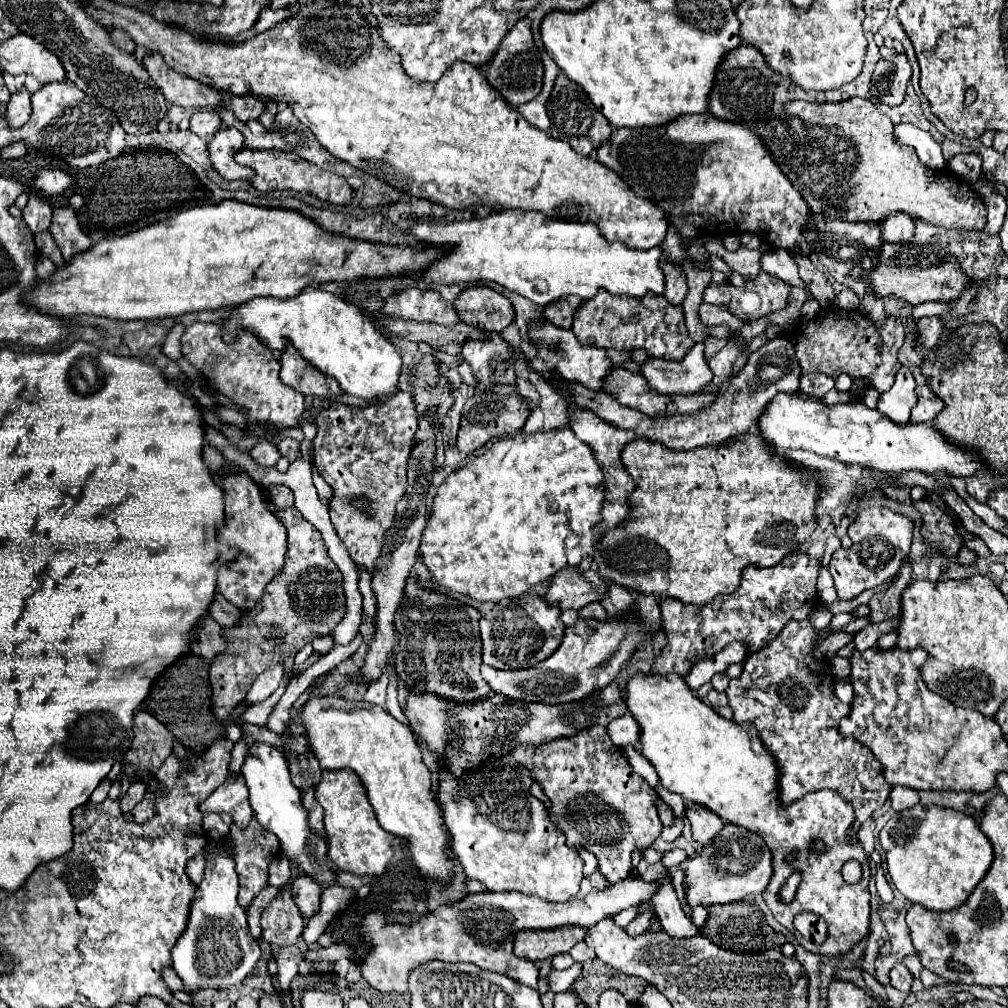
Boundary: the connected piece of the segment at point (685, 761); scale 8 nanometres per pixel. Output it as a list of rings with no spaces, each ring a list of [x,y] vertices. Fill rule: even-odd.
[[[674,672],[666,674],[666,676],[636,674],[628,682],[628,688],[626,688],[626,706],[628,706],[630,714],[634,716],[634,720],[642,728],[642,736],[640,736],[642,756],[648,758],[650,764],[656,768],[656,772],[660,776],[660,784],[668,792],[680,794],[690,804],[698,802],[698,804],[710,808],[712,812],[716,812],[722,818],[722,822],[736,824],[736,826],[742,826],[746,830],[752,830],[752,832],[760,834],[760,838],[766,842],[766,846],[772,852],[772,860],[776,860],[776,864],[772,866],[774,874],[770,878],[768,888],[762,892],[762,898],[766,900],[774,918],[782,926],[786,926],[792,934],[796,934],[798,942],[806,950],[816,952],[816,954],[824,954],[824,956],[842,956],[842,954],[850,952],[858,942],[862,942],[870,934],[870,892],[868,892],[870,868],[868,868],[868,856],[864,854],[858,840],[850,842],[850,828],[854,824],[854,810],[852,810],[850,802],[846,802],[846,798],[842,798],[834,790],[820,790],[820,792],[806,794],[802,798],[802,802],[792,802],[788,808],[782,806],[780,786],[778,786],[780,772],[778,772],[776,760],[766,750],[760,736],[756,734],[756,726],[736,724],[734,720],[722,718],[710,706],[706,706],[702,700],[694,698],[692,690],[684,682],[684,678],[674,674]],[[814,840],[824,842],[824,852],[816,852],[812,848]],[[792,850],[798,850],[798,856],[796,856],[794,862],[786,864],[784,858]],[[852,858],[858,860],[864,868],[864,878],[862,878],[860,884],[846,884],[844,878],[842,878],[842,866],[844,866],[846,860],[852,860]],[[796,870],[800,870],[800,874],[802,874],[802,882],[798,886],[796,898],[790,904],[782,904],[776,898],[776,894],[778,894],[780,886],[786,882],[786,878]],[[798,912],[814,912],[814,914],[820,914],[826,920],[828,940],[822,946],[810,944],[808,940],[804,940],[796,932],[796,928],[792,926],[792,920]]]

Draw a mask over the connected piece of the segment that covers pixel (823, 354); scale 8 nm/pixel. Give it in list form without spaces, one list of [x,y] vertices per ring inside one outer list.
[[[834,304],[820,308],[816,318],[800,322],[800,334],[792,336],[796,340],[796,358],[800,362],[802,376],[810,372],[822,372],[836,378],[840,372],[848,374],[852,380],[864,378],[870,388],[880,394],[890,390],[898,364],[898,350],[904,344],[906,330],[896,316],[886,314],[884,324],[878,328],[868,316],[858,310],[840,310]]]

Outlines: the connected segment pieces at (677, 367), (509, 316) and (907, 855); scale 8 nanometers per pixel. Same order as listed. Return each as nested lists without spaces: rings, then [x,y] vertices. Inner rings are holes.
[[[694,344],[682,362],[648,358],[648,362],[642,364],[642,374],[660,394],[676,396],[698,394],[712,380],[712,372],[704,360],[704,344]]]
[[[486,286],[464,290],[454,304],[460,320],[482,332],[502,332],[514,320],[514,306],[510,300]]]
[[[916,804],[894,814],[880,830],[880,844],[886,852],[888,874],[902,896],[936,912],[960,906],[994,860],[992,844],[978,822],[964,812],[940,806]]]

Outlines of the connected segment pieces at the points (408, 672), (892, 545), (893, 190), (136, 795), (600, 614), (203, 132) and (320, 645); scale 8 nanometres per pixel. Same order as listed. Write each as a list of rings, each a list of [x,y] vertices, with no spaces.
[[[410,580],[406,586],[406,598],[396,610],[396,630],[402,636],[396,646],[396,672],[400,680],[408,686],[408,690],[422,694],[436,694],[440,698],[448,698],[448,702],[460,702],[460,704],[484,700],[492,690],[480,676],[482,642],[480,642],[478,620],[480,612],[476,608],[458,604],[456,600],[442,594],[430,594],[428,590],[420,588],[414,580]]]
[[[872,506],[872,508],[860,510],[856,520],[848,528],[848,536],[852,538],[852,548],[836,550],[828,564],[828,570],[834,578],[838,598],[842,598],[842,600],[856,598],[860,592],[864,592],[868,588],[876,588],[878,584],[884,584],[884,582],[896,578],[896,574],[902,566],[902,560],[910,552],[912,528],[914,528],[914,522],[910,518],[896,514],[888,508]]]
[[[848,98],[834,104],[818,104],[794,100],[790,104],[772,104],[772,120],[760,120],[752,130],[766,144],[776,164],[784,176],[794,184],[794,188],[804,196],[814,214],[824,214],[826,218],[840,218],[846,222],[870,222],[878,224],[892,214],[904,212],[912,218],[924,220],[942,228],[956,230],[982,230],[986,226],[986,206],[980,196],[972,190],[972,184],[964,178],[948,174],[946,170],[926,168],[912,146],[902,146],[894,142],[890,118],[864,98]]]
[[[134,782],[134,784],[130,784],[128,792],[126,792],[126,794],[122,796],[122,800],[120,800],[120,810],[122,810],[122,814],[132,812],[132,808],[134,808],[138,802],[144,800],[146,792],[148,792],[148,786],[146,786],[144,782]]]
[[[592,602],[592,604],[584,606],[578,614],[580,614],[580,618],[594,618],[594,620],[606,620],[606,618],[608,618],[608,614],[606,614],[606,610],[600,606],[600,602]]]
[[[198,110],[196,114],[192,114],[190,118],[190,130],[200,136],[202,140],[212,138],[216,134],[216,130],[220,128],[222,120],[216,112],[208,112],[208,110]]]
[[[332,636],[316,638],[316,640],[312,642],[312,648],[314,648],[314,652],[316,652],[316,654],[320,654],[320,656],[328,654],[328,652],[332,650],[332,646],[334,646],[334,642],[332,642]]]

